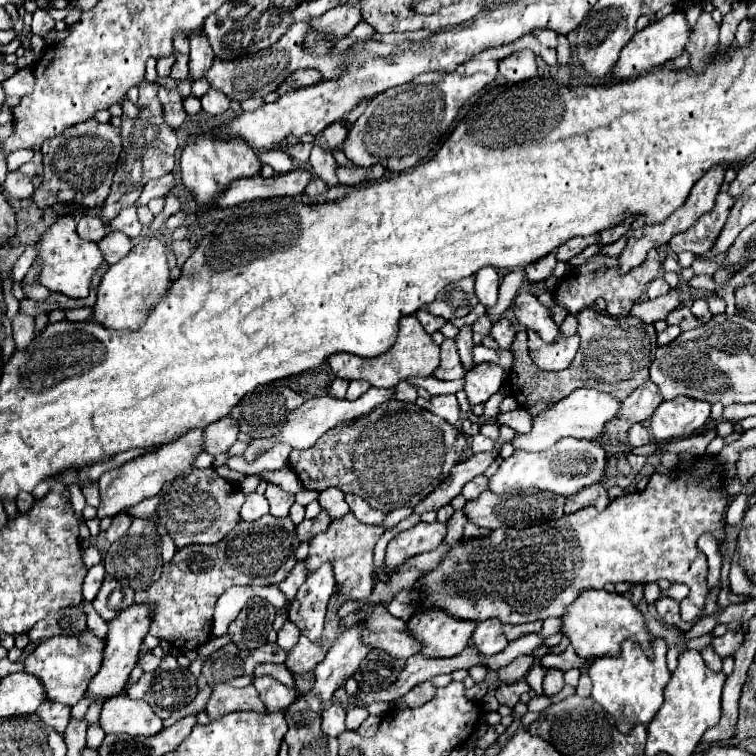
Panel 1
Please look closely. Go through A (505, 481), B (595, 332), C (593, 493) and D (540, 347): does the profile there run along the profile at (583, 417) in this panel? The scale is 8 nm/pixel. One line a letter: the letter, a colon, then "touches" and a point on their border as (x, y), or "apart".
A: touches (553, 444)
B: touches (574, 390)
C: apart
D: apart

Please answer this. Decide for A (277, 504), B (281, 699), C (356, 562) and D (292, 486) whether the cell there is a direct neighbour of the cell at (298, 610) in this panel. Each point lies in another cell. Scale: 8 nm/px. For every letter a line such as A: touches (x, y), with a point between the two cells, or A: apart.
A: apart
B: apart
C: touches (332, 572)
D: apart

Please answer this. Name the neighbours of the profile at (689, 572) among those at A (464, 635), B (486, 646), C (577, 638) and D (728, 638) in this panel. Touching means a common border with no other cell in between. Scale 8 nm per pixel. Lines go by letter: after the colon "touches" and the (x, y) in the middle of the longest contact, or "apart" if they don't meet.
A: touches (446, 613)
B: touches (491, 617)
C: touches (578, 596)
D: apart

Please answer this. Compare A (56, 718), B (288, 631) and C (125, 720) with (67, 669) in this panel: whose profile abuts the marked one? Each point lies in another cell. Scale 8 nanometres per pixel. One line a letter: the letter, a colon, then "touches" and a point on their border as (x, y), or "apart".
A: touches (59, 702)
B: apart
C: apart

